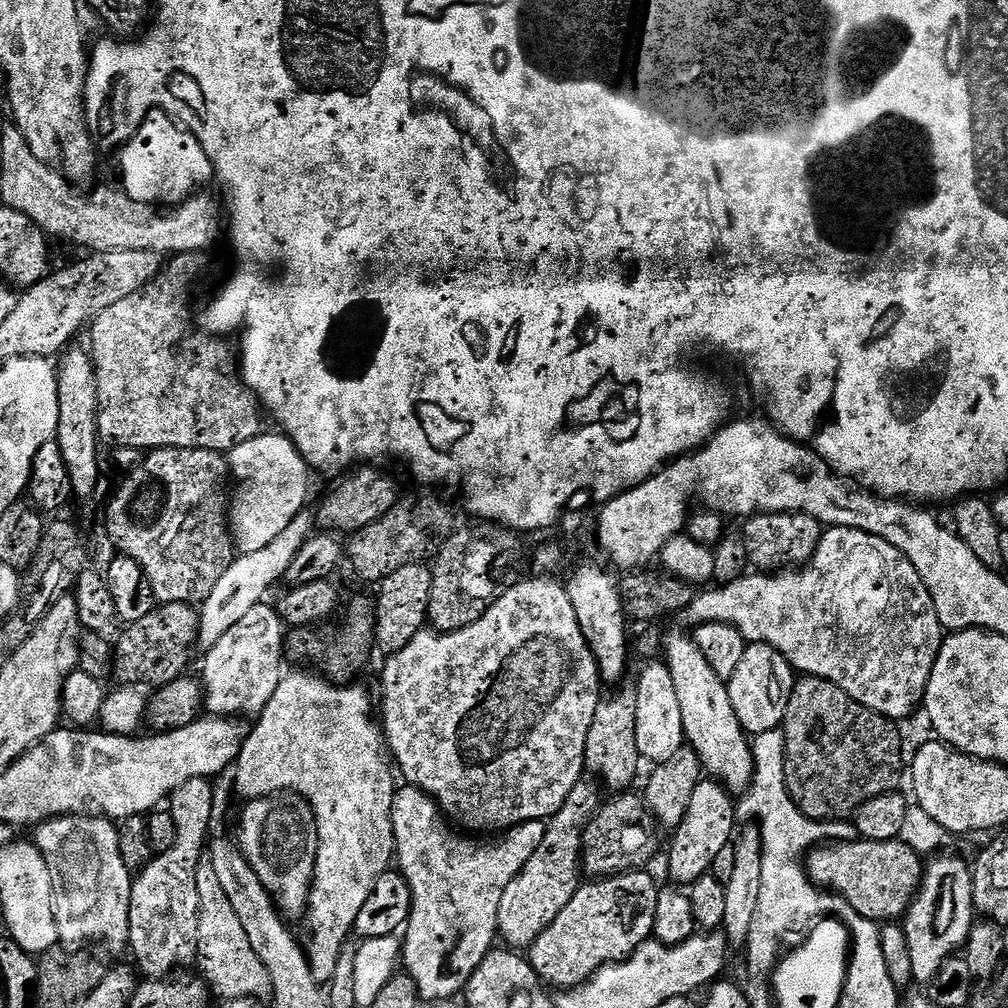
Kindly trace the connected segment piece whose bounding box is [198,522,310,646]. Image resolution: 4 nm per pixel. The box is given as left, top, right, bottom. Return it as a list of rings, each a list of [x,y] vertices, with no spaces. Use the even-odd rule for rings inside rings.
[[[289,522],[285,524],[282,534],[278,534],[278,538],[274,538],[274,542],[262,546],[262,550],[237,555],[235,557],[237,560],[229,568],[227,565],[221,571],[215,586],[208,591],[208,595],[203,597],[202,603],[199,605],[199,643],[210,646],[214,642],[218,642],[218,638],[222,638],[222,634],[226,634],[228,627],[234,622],[238,622],[238,618],[242,618],[242,614],[246,614],[246,610],[257,607],[263,601],[260,599],[263,598],[264,591],[279,576],[283,577],[287,573],[290,562],[294,560],[309,535],[310,529],[306,525]]]

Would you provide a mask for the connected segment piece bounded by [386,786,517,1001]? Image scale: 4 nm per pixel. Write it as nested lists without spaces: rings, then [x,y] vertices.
[[[404,786],[401,792],[393,794],[392,809],[389,812],[387,809],[386,816],[387,819],[388,816],[392,819],[392,836],[396,839],[396,856],[400,859],[398,872],[407,885],[410,897],[410,911],[406,927],[402,932],[402,968],[408,971],[407,979],[411,981],[419,995],[421,992],[421,997],[425,1001],[438,1000],[449,995],[448,980],[444,977],[444,971],[448,968],[448,959],[455,954],[456,947],[483,922],[484,911],[487,908],[489,911],[490,901],[498,885],[517,863],[516,844],[512,840],[500,840],[497,844],[483,844],[480,841],[483,839],[469,838],[453,830],[435,803],[419,788],[411,786]]]

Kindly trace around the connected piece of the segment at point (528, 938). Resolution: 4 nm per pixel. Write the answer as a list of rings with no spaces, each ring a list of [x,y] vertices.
[[[574,785],[569,790],[564,805],[553,814],[552,821],[550,816],[547,821],[548,829],[537,842],[536,849],[529,854],[528,861],[524,865],[521,863],[499,889],[498,899],[494,904],[496,924],[510,943],[531,945],[544,925],[553,916],[557,916],[562,906],[572,897],[574,885],[577,883],[576,864],[578,868],[582,860],[582,829],[592,819],[601,803],[602,797],[596,793],[594,785]]]

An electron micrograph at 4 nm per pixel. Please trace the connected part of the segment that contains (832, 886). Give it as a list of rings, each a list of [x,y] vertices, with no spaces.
[[[899,838],[842,840],[812,848],[806,856],[806,875],[813,885],[841,896],[858,914],[884,922],[899,917],[913,899],[918,887],[916,860],[917,853]]]

